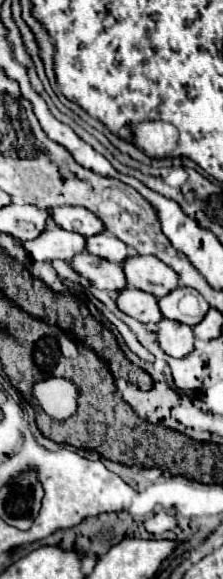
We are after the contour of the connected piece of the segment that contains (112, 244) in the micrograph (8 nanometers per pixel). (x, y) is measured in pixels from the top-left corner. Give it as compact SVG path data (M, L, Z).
M108 231L86 237L86 251L96 257L102 257L106 261L112 261L112 263L122 263L128 257L126 245L120 239L116 239L114 235L110 235Z

